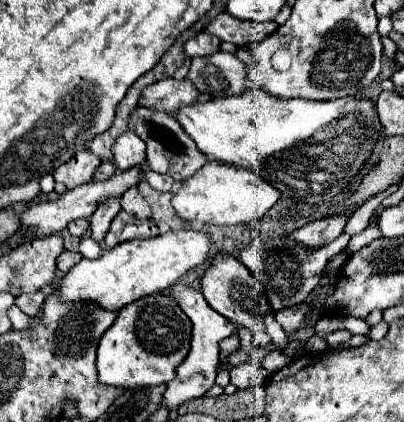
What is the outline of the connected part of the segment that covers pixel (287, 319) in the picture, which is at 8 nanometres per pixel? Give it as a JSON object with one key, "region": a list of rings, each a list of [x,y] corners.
{"region":[[[301,304],[297,310],[293,310],[293,308],[283,308],[283,310],[275,312],[275,318],[277,318],[277,322],[283,326],[283,330],[285,330],[287,334],[293,334],[295,330],[301,328],[301,324],[305,322],[309,310],[311,310],[311,308],[309,308],[307,304]]]}

